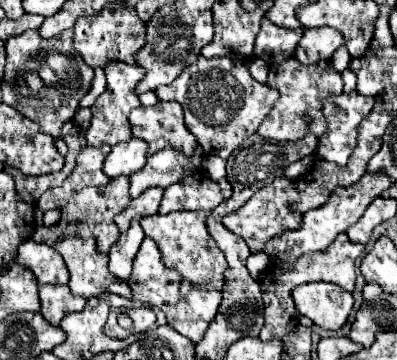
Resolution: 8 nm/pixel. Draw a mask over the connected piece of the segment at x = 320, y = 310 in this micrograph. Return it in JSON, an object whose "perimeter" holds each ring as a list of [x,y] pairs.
{"perimeter":[[[332,282],[296,286],[292,296],[298,312],[324,330],[340,330],[348,322],[354,306],[352,294]]]}

